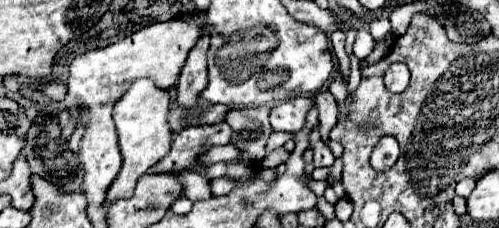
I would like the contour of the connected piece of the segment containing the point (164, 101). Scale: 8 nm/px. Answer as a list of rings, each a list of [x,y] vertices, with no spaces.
[[[139,80],[133,82],[131,88],[115,102],[113,106],[113,122],[119,136],[119,148],[121,148],[121,170],[107,188],[107,202],[103,206],[109,206],[111,202],[119,198],[131,198],[137,180],[155,166],[171,148],[171,128],[167,124],[167,112],[169,112],[169,92],[157,88],[151,80]]]

